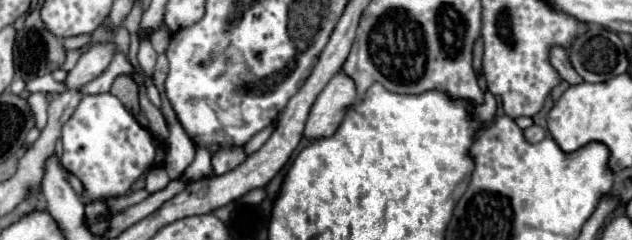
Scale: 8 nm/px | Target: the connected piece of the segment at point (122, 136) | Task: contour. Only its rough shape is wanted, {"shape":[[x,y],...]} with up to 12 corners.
{"shape":[[85,94],[61,132],[91,198],[153,166],[153,136],[113,94]]}

